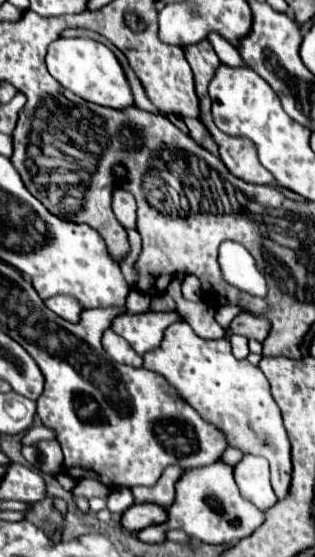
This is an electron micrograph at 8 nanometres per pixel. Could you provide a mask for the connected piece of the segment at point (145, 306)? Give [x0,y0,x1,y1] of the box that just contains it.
[126,290,150,314]

